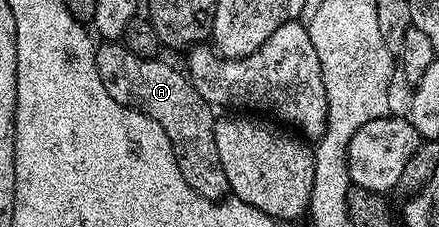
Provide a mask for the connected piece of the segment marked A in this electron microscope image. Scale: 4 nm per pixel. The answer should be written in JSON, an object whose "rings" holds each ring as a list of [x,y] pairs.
{"rings":[[[109,40],[101,45],[96,47],[96,52],[97,71],[99,80],[103,80],[103,88],[107,88],[109,95],[119,104],[131,106],[161,125],[163,132],[167,132],[167,140],[171,140],[173,155],[179,164],[179,172],[183,172],[183,180],[187,180],[187,184],[195,188],[195,192],[199,192],[201,198],[224,199],[229,194],[229,185],[227,184],[227,172],[223,172],[223,164],[219,164],[219,148],[215,148],[214,107],[205,102],[203,96],[199,96],[192,81],[182,71],[181,75],[175,67],[168,66],[167,63],[157,58],[135,56],[117,40]]]}

